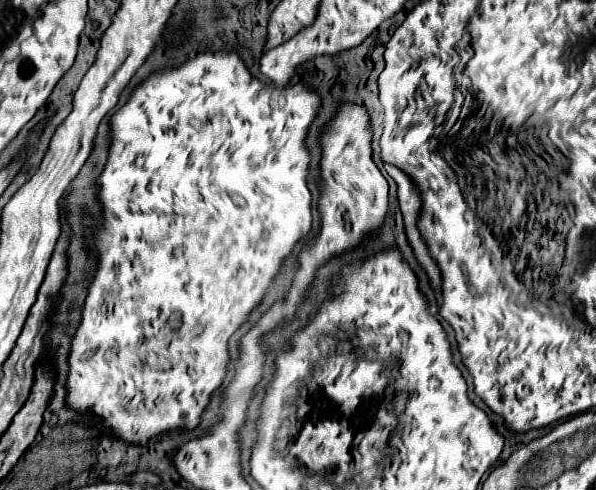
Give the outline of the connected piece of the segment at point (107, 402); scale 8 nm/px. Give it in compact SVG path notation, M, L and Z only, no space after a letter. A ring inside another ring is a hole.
M201 53L177 69L157 71L147 77L133 91L127 105L123 105L111 117L111 151L105 171L97 179L101 187L99 197L103 203L105 223L101 225L101 231L91 235L91 247L99 251L99 271L89 285L83 323L73 337L69 355L71 373L67 379L67 403L75 411L93 411L111 425L117 437L141 445L145 445L159 431L195 427L199 423L209 395L223 385L227 375L227 339L245 322L249 311L262 301L269 277L273 277L281 261L311 229L311 193L307 187L309 153L305 151L303 139L307 135L309 123L317 115L317 109L319 97L301 83L283 89L267 87L249 75L247 67L237 55Z

